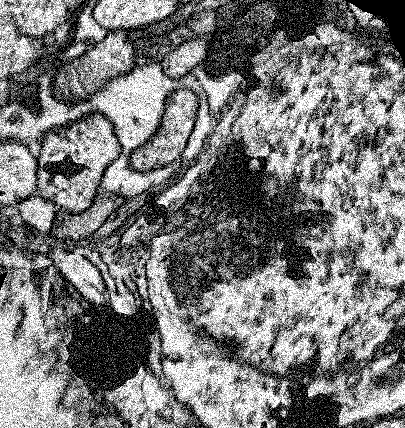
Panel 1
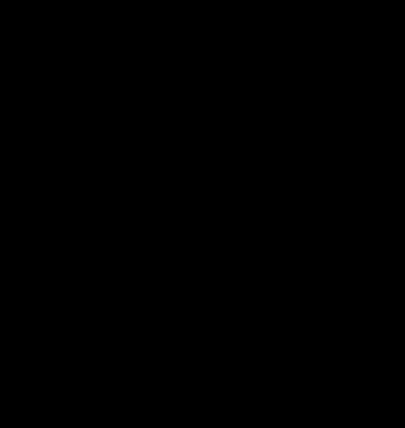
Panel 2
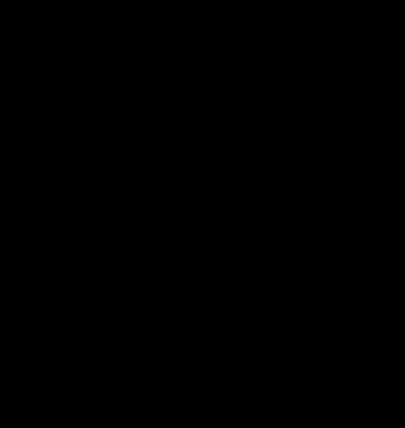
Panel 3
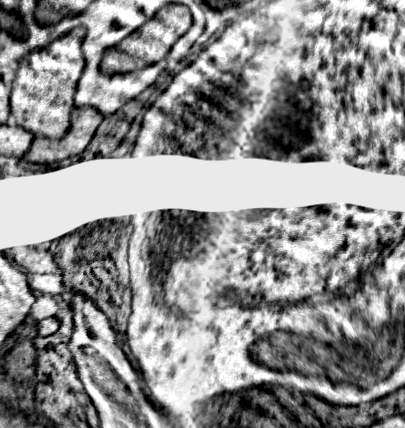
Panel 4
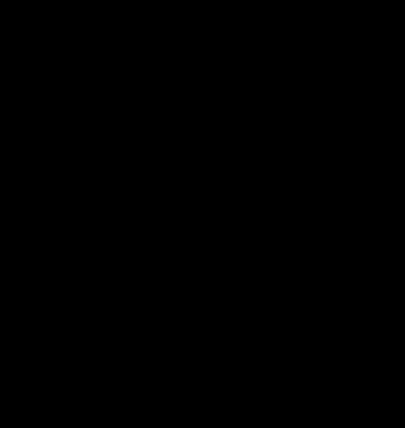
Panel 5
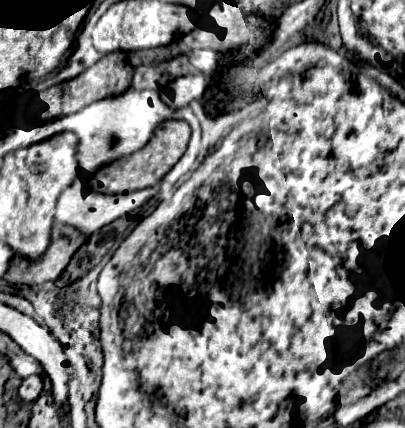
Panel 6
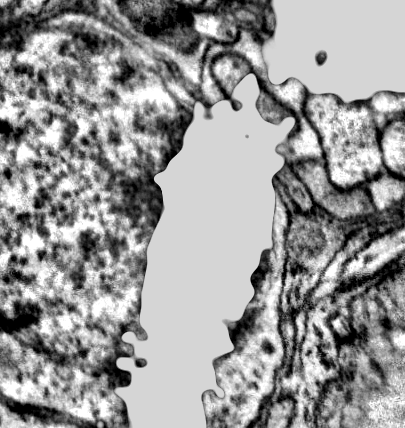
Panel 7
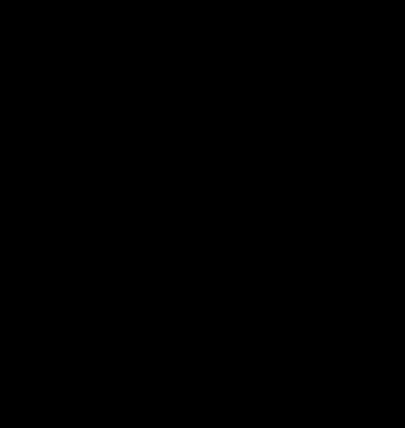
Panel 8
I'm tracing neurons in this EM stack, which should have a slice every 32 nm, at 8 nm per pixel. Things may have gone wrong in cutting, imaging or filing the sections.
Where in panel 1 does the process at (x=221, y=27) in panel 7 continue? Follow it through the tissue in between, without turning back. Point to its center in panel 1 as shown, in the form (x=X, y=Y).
(x=193, y=52)

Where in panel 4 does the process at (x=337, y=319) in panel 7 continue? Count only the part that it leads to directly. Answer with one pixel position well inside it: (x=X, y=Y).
(x=48, y=326)

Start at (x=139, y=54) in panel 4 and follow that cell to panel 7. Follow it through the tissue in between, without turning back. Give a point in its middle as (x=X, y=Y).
(x=233, y=75)

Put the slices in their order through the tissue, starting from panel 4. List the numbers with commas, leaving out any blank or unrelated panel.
4, 6, 1, 7

